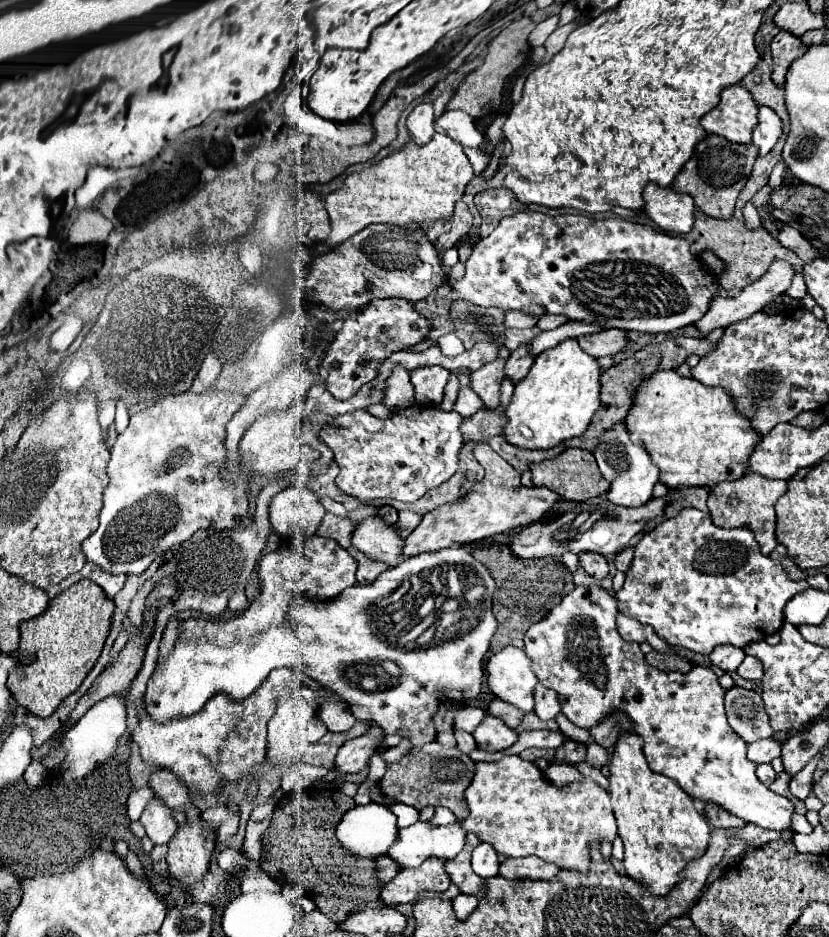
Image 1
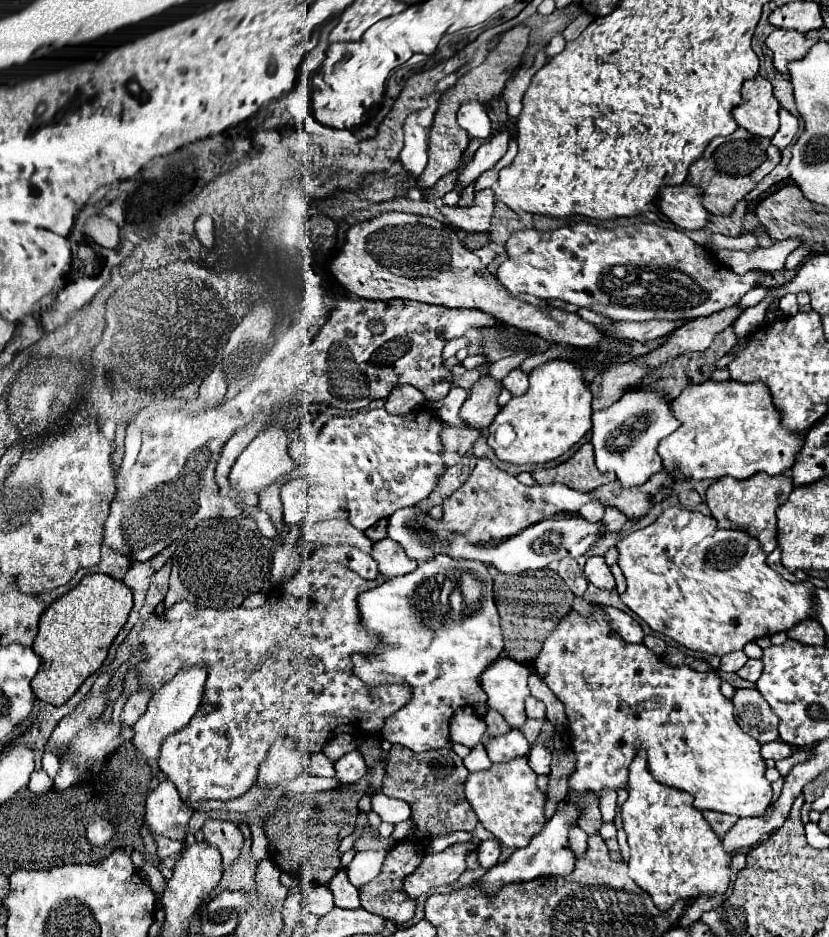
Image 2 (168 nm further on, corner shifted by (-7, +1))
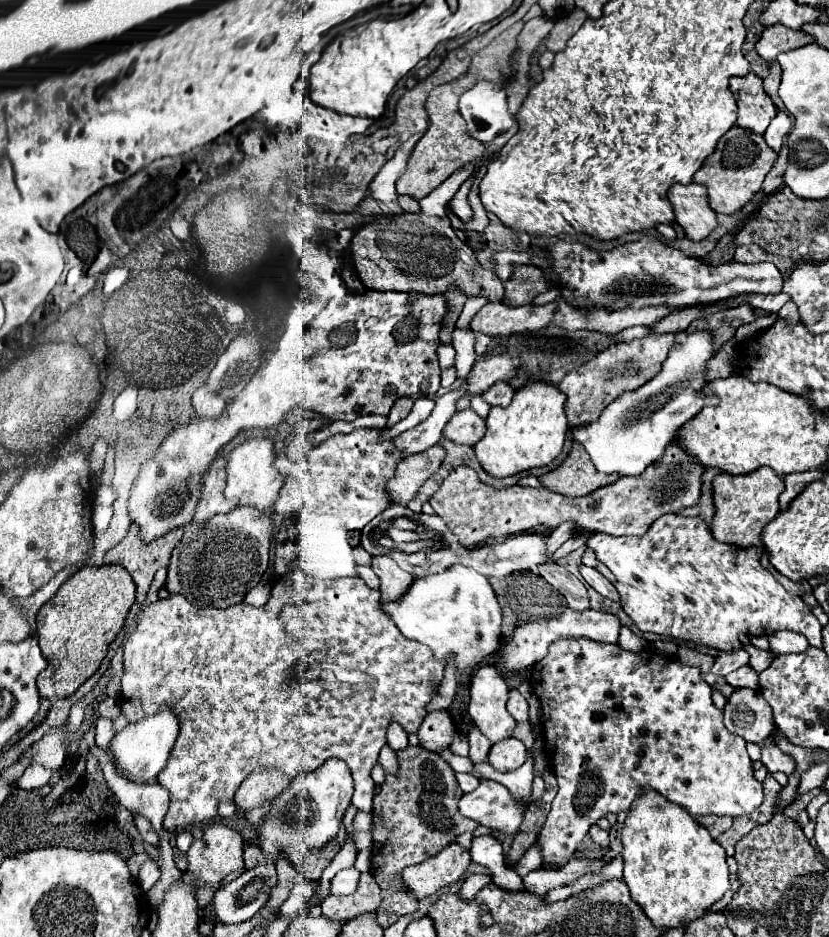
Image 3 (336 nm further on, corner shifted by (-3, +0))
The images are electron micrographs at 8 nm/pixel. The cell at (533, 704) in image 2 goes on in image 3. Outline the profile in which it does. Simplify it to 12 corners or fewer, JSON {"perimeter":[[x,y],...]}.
{"perimeter":[[515,689],[509,691],[507,711],[515,721],[529,719],[529,705]]}

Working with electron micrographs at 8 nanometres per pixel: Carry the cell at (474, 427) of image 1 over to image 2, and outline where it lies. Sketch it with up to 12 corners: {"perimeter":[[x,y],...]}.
{"perimeter":[[463,426],[443,430],[443,458],[447,466],[473,448],[485,430]]}

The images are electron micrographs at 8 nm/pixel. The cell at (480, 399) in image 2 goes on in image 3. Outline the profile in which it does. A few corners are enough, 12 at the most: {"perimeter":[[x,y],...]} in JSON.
{"perimeter":[[471,409],[455,413],[445,439],[471,445],[485,433],[485,419]]}

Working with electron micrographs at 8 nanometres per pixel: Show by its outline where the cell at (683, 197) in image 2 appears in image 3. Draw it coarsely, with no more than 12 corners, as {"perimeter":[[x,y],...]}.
{"perimeter":[[673,185],[669,201],[691,241],[717,227],[707,187]]}

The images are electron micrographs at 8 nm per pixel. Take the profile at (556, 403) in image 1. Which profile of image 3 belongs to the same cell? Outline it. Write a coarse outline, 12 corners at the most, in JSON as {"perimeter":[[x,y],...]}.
{"perimeter":[[527,383],[491,407],[473,447],[485,473],[549,465],[569,429],[563,393]]}

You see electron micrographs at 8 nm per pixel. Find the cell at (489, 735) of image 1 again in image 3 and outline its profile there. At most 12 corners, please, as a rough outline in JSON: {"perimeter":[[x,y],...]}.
{"perimeter":[[507,737],[491,747],[497,771],[515,771],[527,761],[525,745]]}

